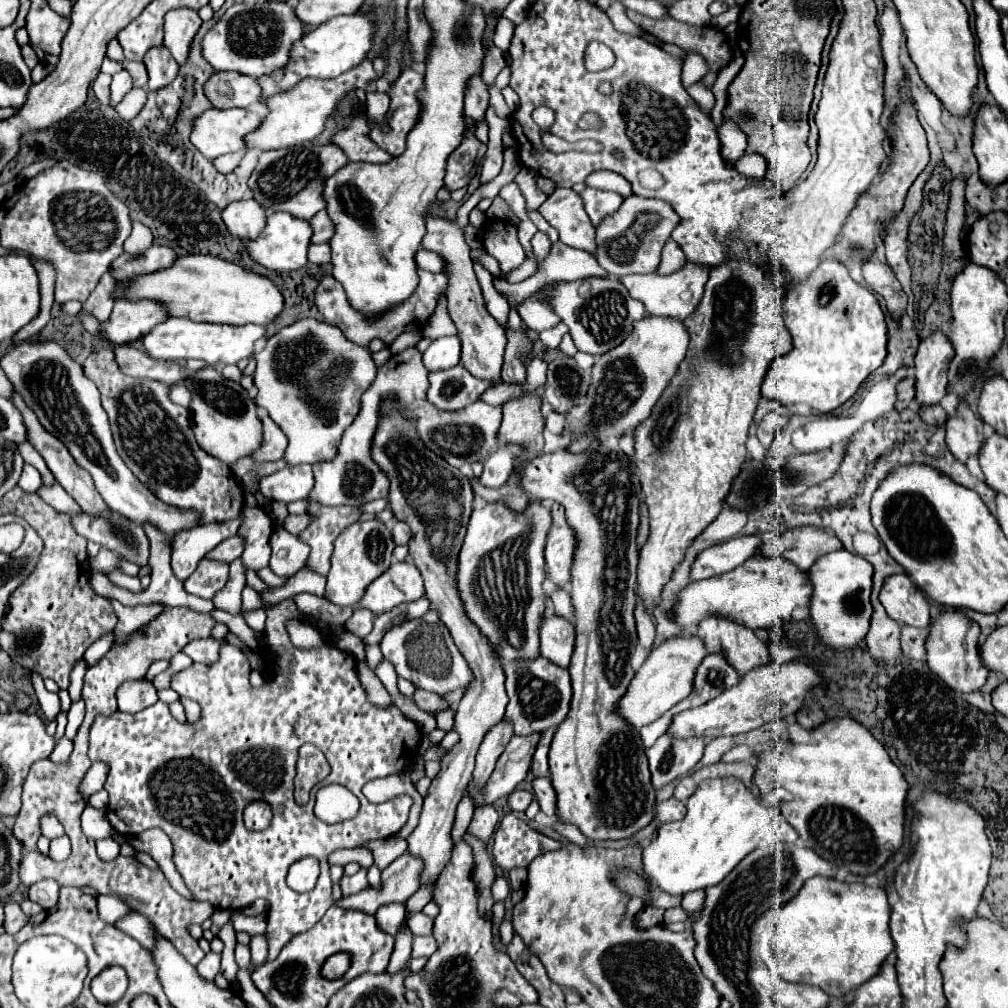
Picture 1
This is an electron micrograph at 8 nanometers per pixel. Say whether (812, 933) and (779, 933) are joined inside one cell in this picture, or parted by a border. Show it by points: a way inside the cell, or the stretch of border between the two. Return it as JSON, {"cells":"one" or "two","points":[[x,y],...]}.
{"cells":"one","points":[[794,926]]}

